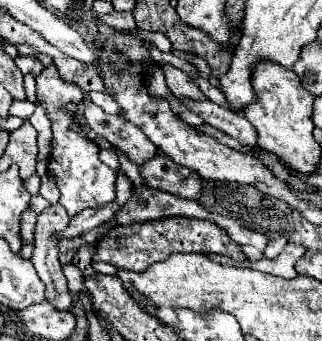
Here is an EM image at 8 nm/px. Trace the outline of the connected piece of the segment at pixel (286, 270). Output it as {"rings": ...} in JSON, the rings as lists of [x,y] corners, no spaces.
{"rings":[[[286,244],[286,248],[282,250],[282,254],[274,260],[260,260],[260,262],[240,262],[238,266],[250,266],[250,268],[256,268],[264,274],[272,274],[272,276],[278,276],[278,278],[294,278],[294,264],[300,256],[304,256],[306,248],[304,246],[298,246],[298,244]]]}

